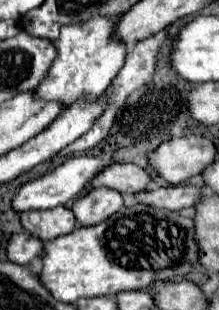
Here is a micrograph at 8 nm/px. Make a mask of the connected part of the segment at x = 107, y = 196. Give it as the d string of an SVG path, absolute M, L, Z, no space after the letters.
M96 188L72 204L72 212L80 226L92 226L110 218L122 208L122 194L110 188Z

